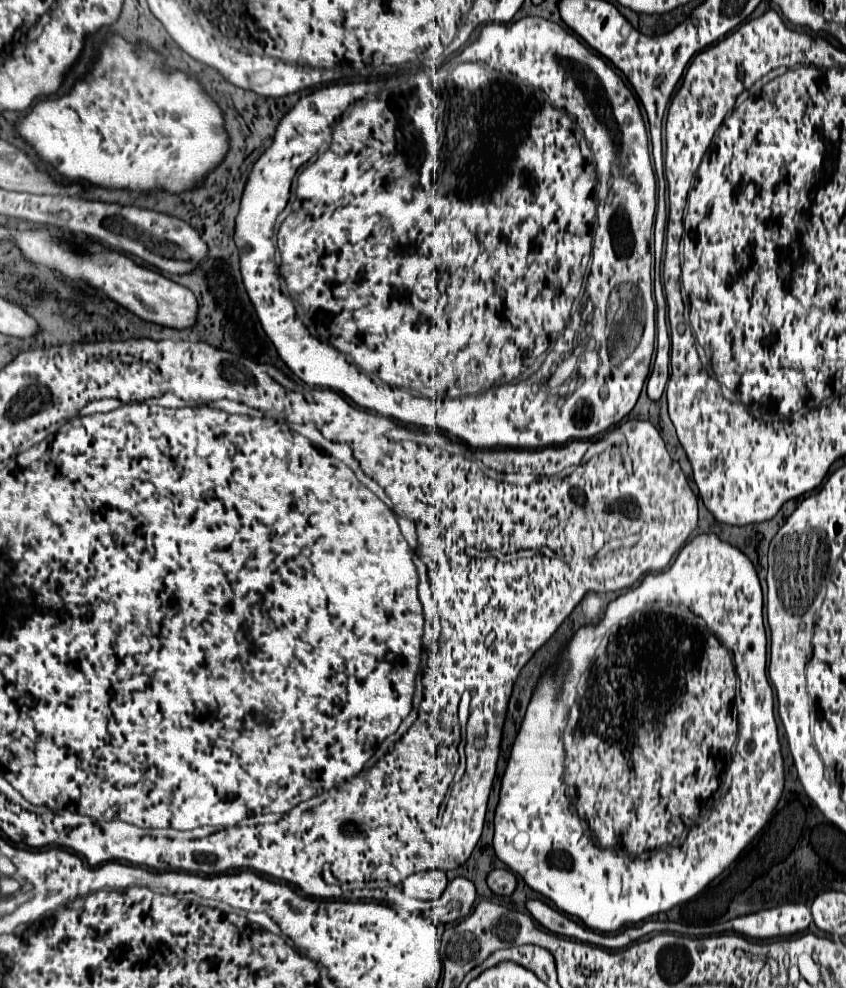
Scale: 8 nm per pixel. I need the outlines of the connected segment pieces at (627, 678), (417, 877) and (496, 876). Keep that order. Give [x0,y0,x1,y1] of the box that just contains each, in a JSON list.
[[494,534,785,932],[402,870,448,902],[488,870,516,896]]

